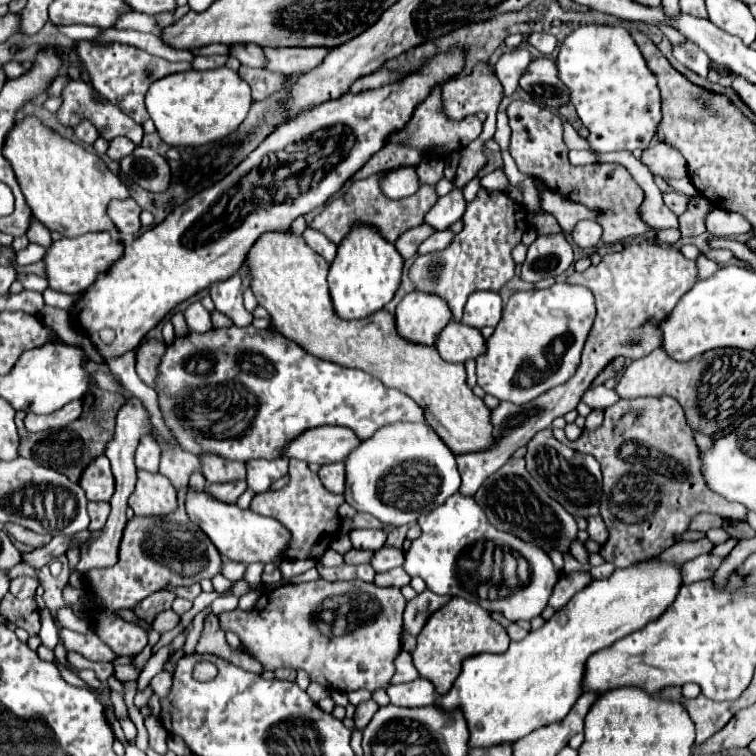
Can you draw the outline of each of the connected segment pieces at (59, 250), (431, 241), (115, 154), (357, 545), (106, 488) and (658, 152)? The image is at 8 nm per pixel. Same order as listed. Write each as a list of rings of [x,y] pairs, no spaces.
[[[108,231],[86,233],[74,239],[62,237],[60,241],[52,243],[52,247],[46,253],[48,283],[56,291],[84,293],[90,285],[94,285],[94,281],[102,273],[108,273],[108,269],[122,257],[122,253],[124,253],[124,241],[114,241]]]
[[[450,229],[446,231],[438,231],[438,233],[432,233],[420,247],[418,247],[418,253],[424,255],[424,253],[434,253],[434,251],[442,251],[446,249],[454,239],[454,233]]]
[[[114,137],[114,139],[110,141],[110,145],[108,145],[106,155],[108,155],[110,159],[114,159],[114,161],[120,161],[122,157],[130,155],[132,149],[134,149],[134,145],[132,145],[130,139],[126,139],[126,137]]]
[[[356,529],[350,533],[350,541],[354,549],[376,551],[386,543],[386,533],[382,529]]]
[[[106,455],[98,457],[86,471],[82,473],[80,487],[86,491],[90,501],[110,501],[114,493],[114,475],[110,471],[110,461]]]
[[[656,143],[644,149],[640,161],[658,177],[686,177],[688,167],[682,153],[668,143]]]

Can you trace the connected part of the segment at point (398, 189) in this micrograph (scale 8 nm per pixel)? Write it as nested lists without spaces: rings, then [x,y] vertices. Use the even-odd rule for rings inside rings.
[[[414,167],[388,171],[388,175],[382,179],[382,191],[390,199],[410,197],[418,191],[418,187],[420,187],[420,181],[418,181],[418,175],[416,175]]]

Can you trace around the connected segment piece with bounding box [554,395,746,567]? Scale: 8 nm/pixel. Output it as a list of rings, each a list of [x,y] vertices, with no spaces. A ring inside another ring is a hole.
[[[668,395],[622,399],[622,401],[614,403],[612,407],[604,409],[604,423],[594,431],[582,429],[582,435],[574,443],[566,439],[564,429],[554,429],[554,437],[558,441],[562,441],[564,445],[572,447],[574,451],[590,453],[602,467],[604,493],[600,497],[600,515],[606,523],[608,539],[602,545],[600,555],[604,557],[606,563],[612,563],[614,567],[626,567],[626,565],[644,561],[652,555],[660,555],[664,549],[672,547],[674,533],[684,533],[688,529],[688,523],[696,513],[702,513],[702,511],[718,513],[726,519],[738,519],[738,521],[744,521],[744,517],[746,517],[744,505],[726,501],[722,495],[708,489],[708,485],[700,473],[698,447],[694,443],[692,429],[688,427],[688,423],[684,423],[684,411],[682,411],[680,403]],[[630,409],[640,411],[638,421],[622,437],[614,437],[614,421],[618,421],[618,417],[622,417],[622,413],[626,413]]]

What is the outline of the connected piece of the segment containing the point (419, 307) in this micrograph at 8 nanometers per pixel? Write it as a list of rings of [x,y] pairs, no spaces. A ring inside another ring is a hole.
[[[412,291],[400,301],[394,317],[396,329],[402,337],[414,343],[434,345],[434,337],[450,323],[452,313],[442,297]]]

